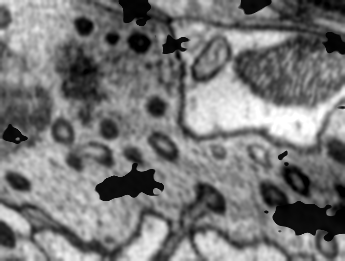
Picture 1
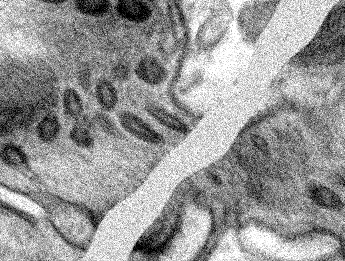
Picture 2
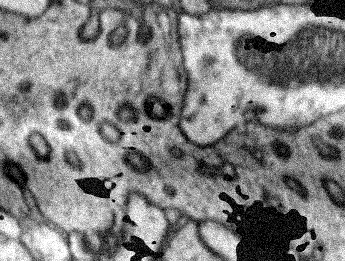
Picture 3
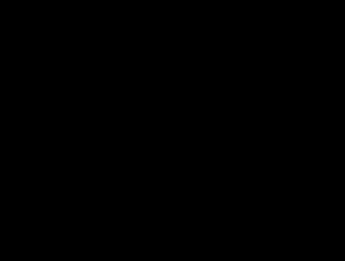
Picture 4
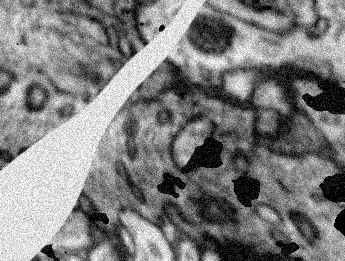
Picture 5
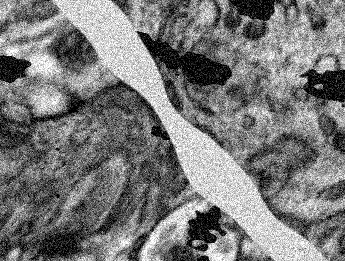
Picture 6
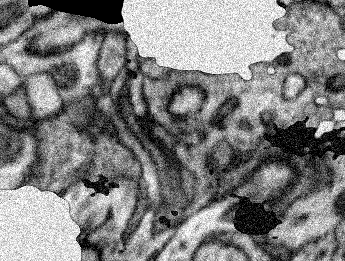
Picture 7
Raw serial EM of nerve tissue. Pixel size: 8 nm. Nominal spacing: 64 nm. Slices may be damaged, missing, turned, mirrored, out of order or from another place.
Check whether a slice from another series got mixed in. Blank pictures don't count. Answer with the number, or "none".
none

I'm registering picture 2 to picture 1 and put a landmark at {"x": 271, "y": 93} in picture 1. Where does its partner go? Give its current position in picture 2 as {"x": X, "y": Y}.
{"x": 297, "y": 67}

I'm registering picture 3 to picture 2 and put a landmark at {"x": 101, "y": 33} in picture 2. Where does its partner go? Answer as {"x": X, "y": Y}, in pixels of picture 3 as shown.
{"x": 114, "y": 69}

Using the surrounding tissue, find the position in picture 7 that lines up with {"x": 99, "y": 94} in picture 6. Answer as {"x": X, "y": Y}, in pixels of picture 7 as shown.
{"x": 94, "y": 121}

